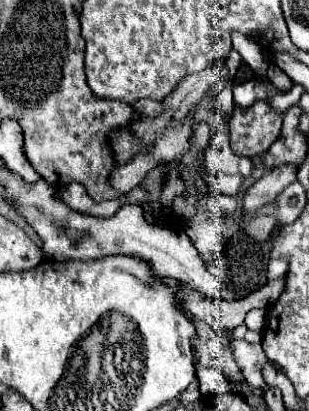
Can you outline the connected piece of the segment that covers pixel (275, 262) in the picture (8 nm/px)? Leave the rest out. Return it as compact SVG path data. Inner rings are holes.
M272 259L270 261L270 271L268 271L268 281L278 279L286 273L286 259Z

